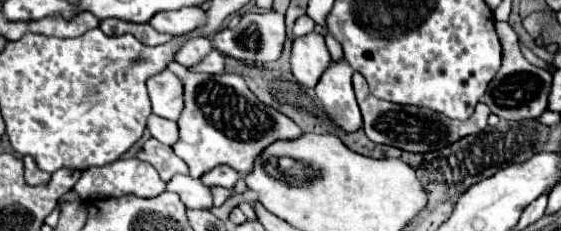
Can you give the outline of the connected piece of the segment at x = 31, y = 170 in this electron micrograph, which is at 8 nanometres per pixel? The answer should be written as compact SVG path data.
M23 157L23 161L25 161L25 181L29 183L29 185L37 185L37 183L47 183L49 181L49 173L43 173L37 165L35 165L35 159L33 157Z

